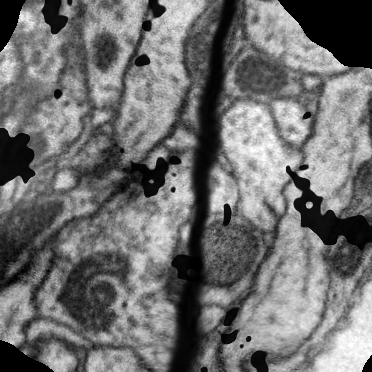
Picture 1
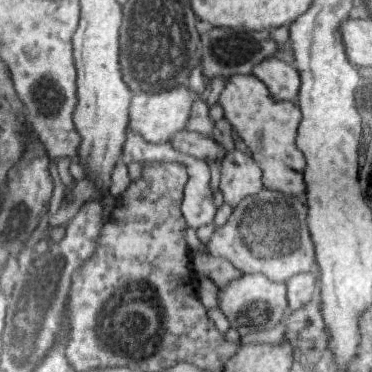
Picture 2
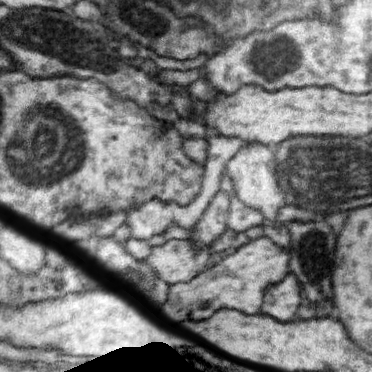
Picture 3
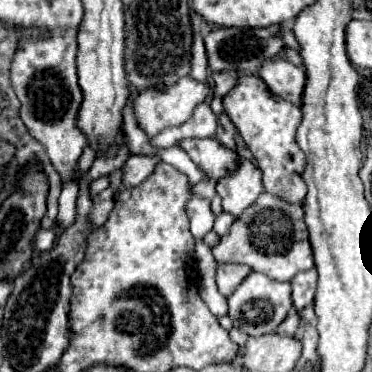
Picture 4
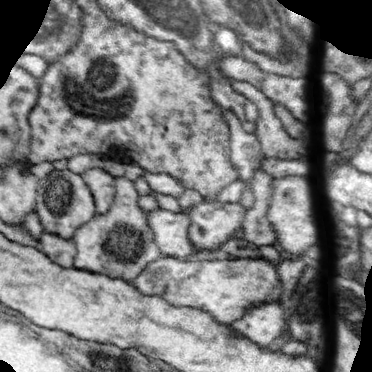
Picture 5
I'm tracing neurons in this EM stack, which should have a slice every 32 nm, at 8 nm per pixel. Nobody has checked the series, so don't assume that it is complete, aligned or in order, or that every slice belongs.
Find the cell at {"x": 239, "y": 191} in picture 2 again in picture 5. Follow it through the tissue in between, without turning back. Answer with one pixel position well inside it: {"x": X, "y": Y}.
{"x": 170, "y": 229}

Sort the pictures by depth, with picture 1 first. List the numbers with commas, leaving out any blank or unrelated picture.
1, 2, 3, 4, 5

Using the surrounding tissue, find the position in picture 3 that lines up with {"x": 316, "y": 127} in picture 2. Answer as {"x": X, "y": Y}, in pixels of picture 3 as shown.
{"x": 237, "y": 328}

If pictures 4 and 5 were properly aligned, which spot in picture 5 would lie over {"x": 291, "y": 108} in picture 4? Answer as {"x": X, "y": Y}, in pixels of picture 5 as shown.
{"x": 234, "y": 316}

